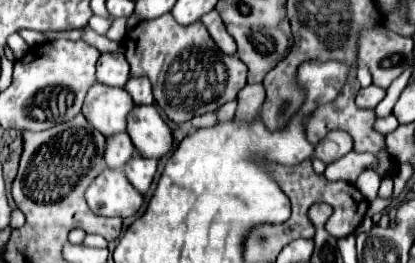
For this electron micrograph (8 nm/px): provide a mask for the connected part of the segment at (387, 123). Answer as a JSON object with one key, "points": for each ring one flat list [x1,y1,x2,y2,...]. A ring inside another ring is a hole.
{"points":[[393,114,388,115,388,117,377,118,376,129,382,133,382,135,386,135,386,133,390,133,390,131,394,131,396,127,398,127,398,121,396,121,396,117]]}

